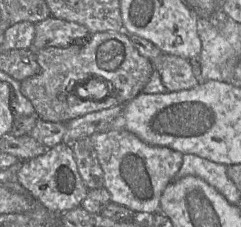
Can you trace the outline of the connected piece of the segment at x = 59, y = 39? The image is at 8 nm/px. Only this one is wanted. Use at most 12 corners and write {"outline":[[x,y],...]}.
{"outline":[[53,16],[35,23],[32,50],[86,41],[83,25]]}

